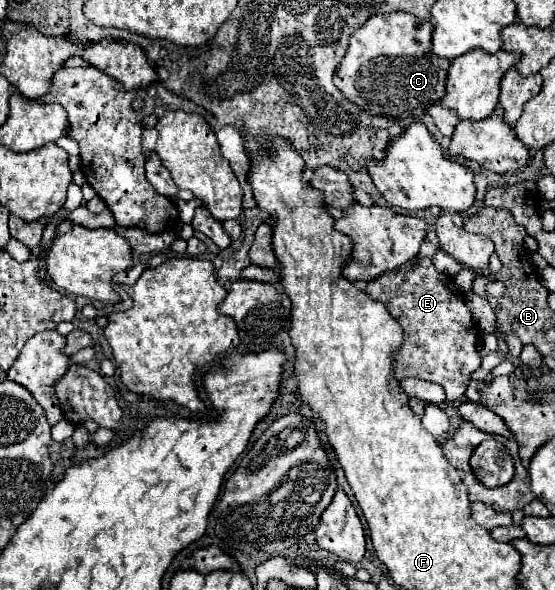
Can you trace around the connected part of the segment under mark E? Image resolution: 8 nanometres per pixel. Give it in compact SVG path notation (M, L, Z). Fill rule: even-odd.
M421 257L411 269L387 271L367 285L367 295L383 303L389 313L401 323L405 341L395 353L397 381L417 377L441 385L447 401L457 401L465 395L471 373L479 369L481 357L477 353L477 327L471 311L465 305L463 293L455 287L453 279L439 273L433 259Z

